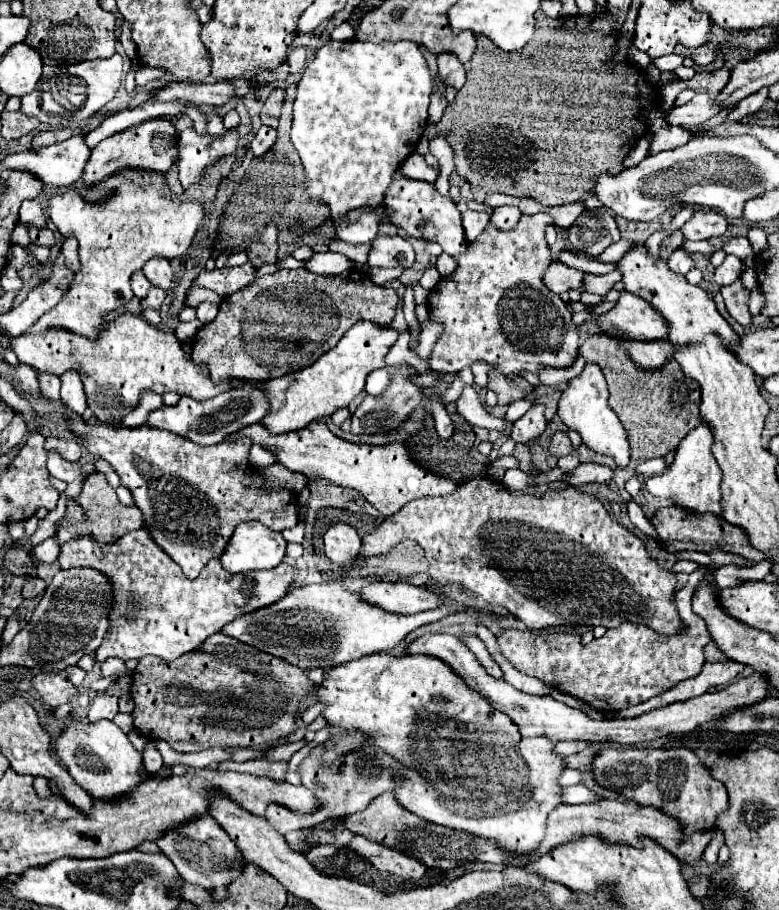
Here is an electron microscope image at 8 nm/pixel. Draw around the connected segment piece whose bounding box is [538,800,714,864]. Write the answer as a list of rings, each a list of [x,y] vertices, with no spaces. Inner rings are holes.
[[[602,800],[602,802],[578,804],[578,806],[564,804],[548,816],[546,838],[544,838],[542,846],[538,848],[538,854],[546,854],[554,846],[558,846],[562,842],[568,842],[570,838],[576,838],[576,836],[582,836],[582,834],[592,834],[592,832],[602,834],[610,842],[626,842],[626,844],[634,844],[634,846],[640,846],[638,836],[648,836],[648,838],[656,840],[658,844],[662,844],[668,852],[672,852],[680,862],[686,862],[686,864],[694,864],[702,858],[702,852],[704,852],[704,848],[708,846],[708,842],[714,834],[714,830],[710,830],[710,832],[704,832],[704,834],[684,836],[682,828],[678,826],[678,822],[674,818],[660,812],[658,808],[638,806],[636,802]]]

